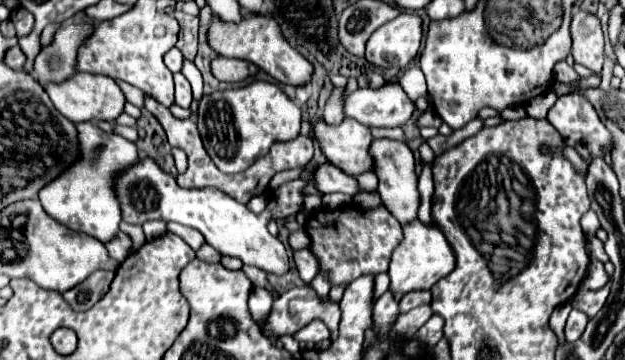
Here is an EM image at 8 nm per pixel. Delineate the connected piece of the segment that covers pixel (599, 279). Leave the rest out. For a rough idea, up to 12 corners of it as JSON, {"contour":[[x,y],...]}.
{"contour":[[593,258],[581,286],[595,290],[609,276],[603,264]]}

